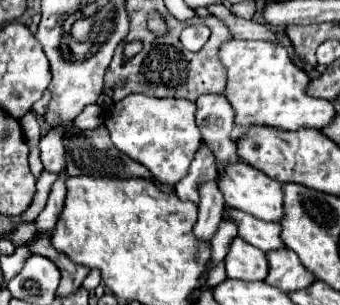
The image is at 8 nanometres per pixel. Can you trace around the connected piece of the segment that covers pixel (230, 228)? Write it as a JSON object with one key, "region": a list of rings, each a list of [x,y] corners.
{"region":[[[222,218],[220,226],[218,226],[216,234],[214,234],[214,238],[210,240],[212,242],[212,264],[210,264],[210,268],[214,268],[218,262],[224,260],[224,256],[228,254],[230,244],[232,244],[232,240],[236,236],[238,236],[236,224],[232,220],[228,220],[228,218]]]}

